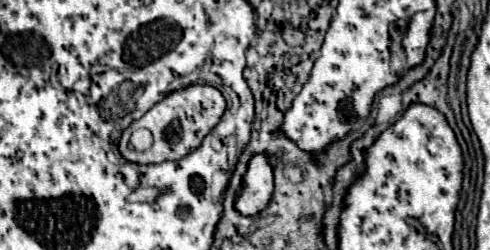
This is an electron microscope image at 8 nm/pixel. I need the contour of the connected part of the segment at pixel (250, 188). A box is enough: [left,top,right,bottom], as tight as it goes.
[236,155,272,215]

